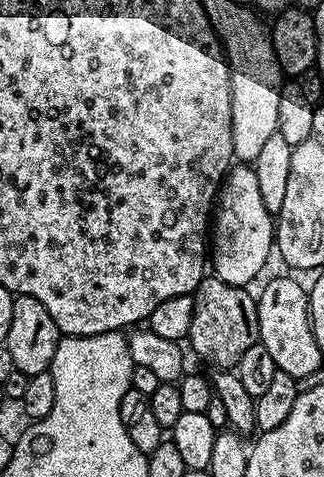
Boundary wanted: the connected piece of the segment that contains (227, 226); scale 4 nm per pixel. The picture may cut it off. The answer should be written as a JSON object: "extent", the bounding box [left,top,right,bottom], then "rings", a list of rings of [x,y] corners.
{"extent":[209,165,275,287],"rings":[[[235,165],[223,177],[217,196],[217,210],[213,215],[213,234],[209,239],[209,263],[215,266],[214,278],[225,281],[234,287],[247,287],[259,275],[259,270],[267,263],[267,254],[272,254],[275,238],[273,217],[261,201],[261,188],[257,186],[257,173],[254,166]]]}

